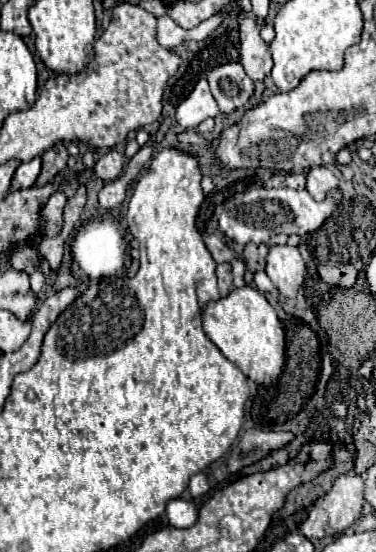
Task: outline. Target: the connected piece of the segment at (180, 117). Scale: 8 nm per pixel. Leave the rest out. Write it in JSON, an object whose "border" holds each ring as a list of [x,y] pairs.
{"border":[[[206,76],[198,80],[192,94],[176,108],[176,120],[182,128],[196,128],[202,120],[216,118],[218,114],[220,110],[218,110],[218,104],[214,102],[214,96],[210,94]]]}

